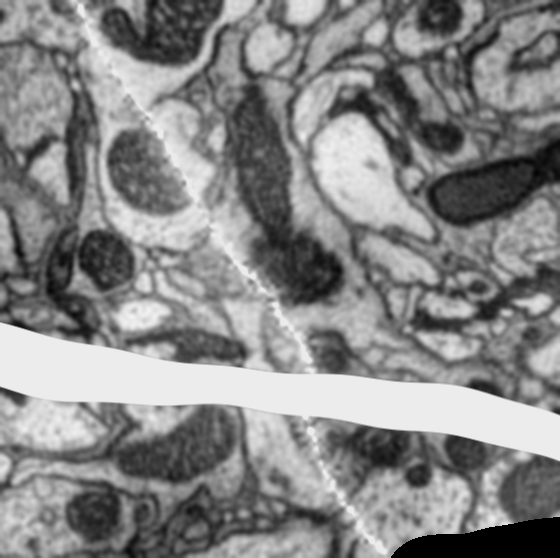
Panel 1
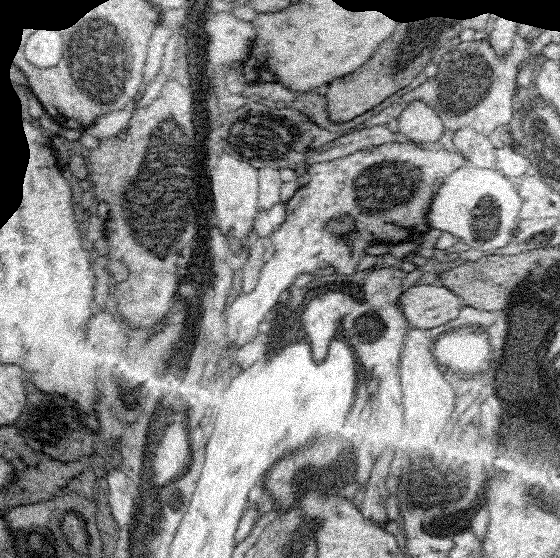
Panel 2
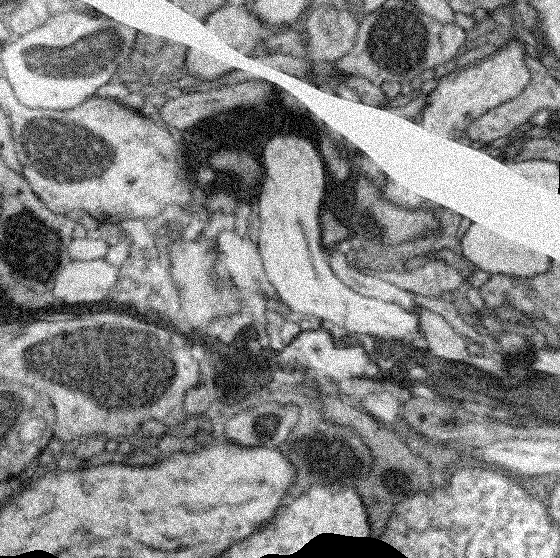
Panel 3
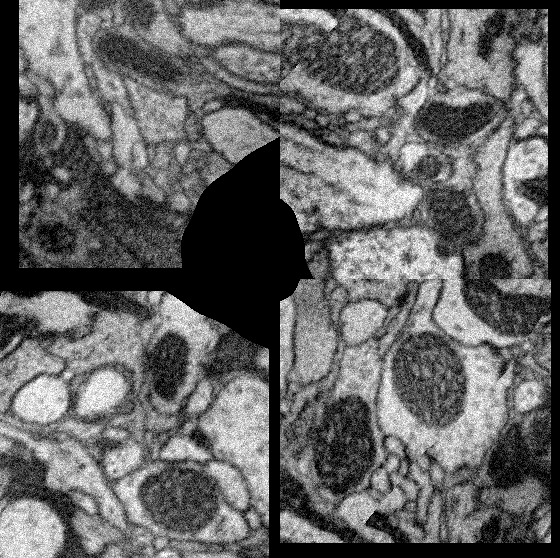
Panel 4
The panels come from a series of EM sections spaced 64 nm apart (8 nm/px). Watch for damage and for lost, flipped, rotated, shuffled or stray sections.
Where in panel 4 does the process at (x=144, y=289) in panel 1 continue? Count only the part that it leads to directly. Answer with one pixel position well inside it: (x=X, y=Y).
(x=380, y=482)

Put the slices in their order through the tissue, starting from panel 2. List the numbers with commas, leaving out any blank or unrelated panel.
2, 3, 4, 1

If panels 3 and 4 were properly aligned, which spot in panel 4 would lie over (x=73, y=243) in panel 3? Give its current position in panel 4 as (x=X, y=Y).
(x=381, y=475)

